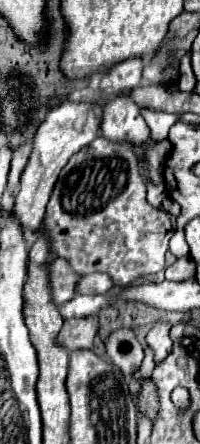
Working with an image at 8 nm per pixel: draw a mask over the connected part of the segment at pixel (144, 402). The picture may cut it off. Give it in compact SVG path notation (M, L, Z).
M152 378L142 380L136 400L138 400L138 410L144 412L154 422L154 418L158 416L158 402L160 402L160 398L158 398L158 388L154 386Z

